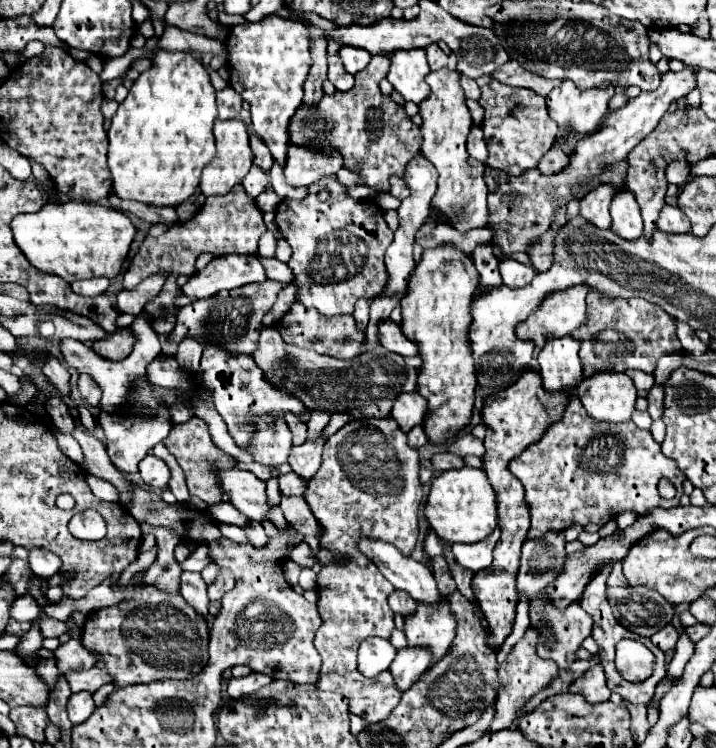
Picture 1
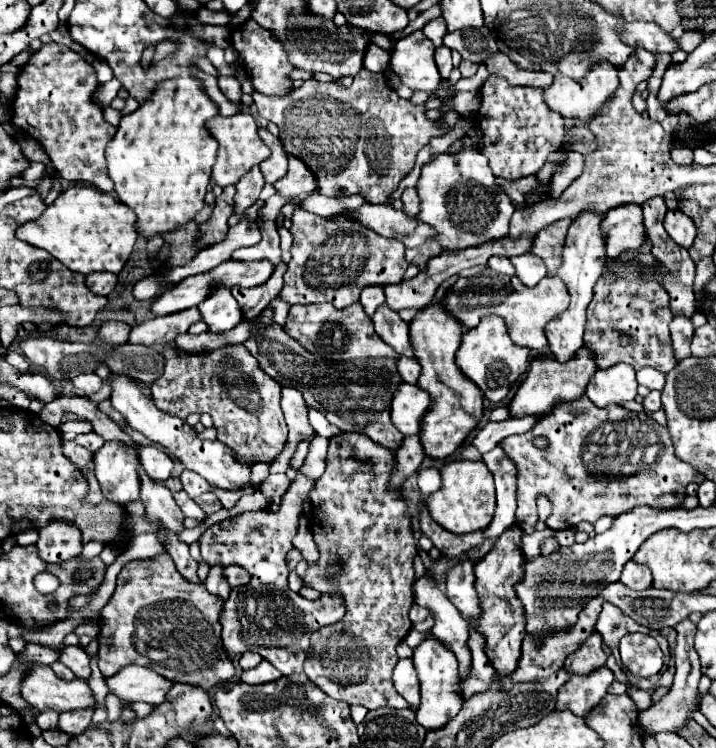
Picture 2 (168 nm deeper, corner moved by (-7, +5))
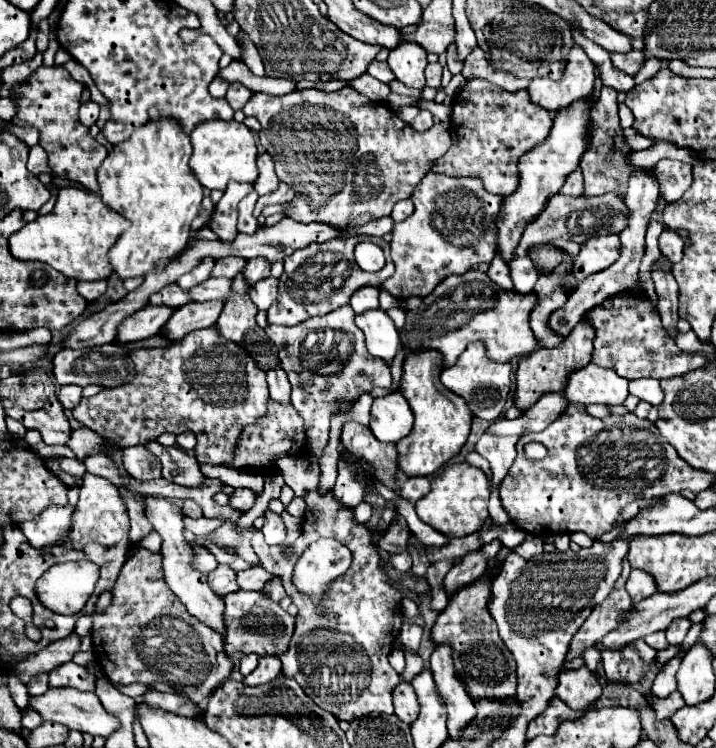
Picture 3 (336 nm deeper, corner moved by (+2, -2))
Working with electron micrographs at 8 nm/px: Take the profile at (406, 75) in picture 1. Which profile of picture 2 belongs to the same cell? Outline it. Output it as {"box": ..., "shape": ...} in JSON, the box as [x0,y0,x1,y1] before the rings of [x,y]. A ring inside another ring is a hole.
{"box":[391,30,441,94],"shape":[[[417,30],[395,44],[391,68],[413,92],[423,90],[427,94],[435,94],[441,84],[441,76],[435,66],[433,52],[433,42],[421,30]]]}

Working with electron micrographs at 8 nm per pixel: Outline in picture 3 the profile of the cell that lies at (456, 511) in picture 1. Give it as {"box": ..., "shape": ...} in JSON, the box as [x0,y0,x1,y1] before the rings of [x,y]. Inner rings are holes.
{"box":[416,463,488,539],"shape":[[[468,463],[450,465],[444,469],[444,473],[432,479],[430,493],[416,503],[416,513],[424,523],[432,525],[436,531],[448,535],[450,539],[464,537],[484,527],[484,521],[488,517],[488,495],[488,479],[480,469]]]}

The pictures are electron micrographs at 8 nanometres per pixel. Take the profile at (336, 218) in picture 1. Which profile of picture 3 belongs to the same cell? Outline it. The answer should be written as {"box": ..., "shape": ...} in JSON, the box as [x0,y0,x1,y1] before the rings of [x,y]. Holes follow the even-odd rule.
{"box":[268,237,394,325],"shape":[[[352,237],[352,239],[336,239],[334,241],[334,251],[326,251],[320,249],[320,245],[312,247],[312,253],[304,253],[304,249],[294,251],[292,255],[288,255],[284,259],[284,273],[278,279],[278,299],[272,303],[272,307],[268,309],[268,323],[276,323],[276,325],[296,325],[302,323],[310,317],[316,315],[326,315],[342,305],[348,303],[348,299],[352,297],[352,293],[364,285],[374,285],[380,287],[394,271],[394,263],[388,257],[390,253],[390,245],[384,239],[376,239],[376,237]],[[368,239],[376,245],[380,245],[386,253],[386,267],[378,273],[366,273],[362,271],[356,261],[354,261],[354,247],[358,241]]]}

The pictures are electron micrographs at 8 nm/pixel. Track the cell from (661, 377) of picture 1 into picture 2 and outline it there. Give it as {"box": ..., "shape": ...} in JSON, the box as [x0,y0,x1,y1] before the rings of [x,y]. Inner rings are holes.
{"box":[671,316,693,360],"shape":[[[675,316],[671,322],[671,338],[673,338],[673,350],[675,350],[675,358],[683,360],[691,356],[691,338],[693,338],[693,324],[689,318],[685,316]]]}

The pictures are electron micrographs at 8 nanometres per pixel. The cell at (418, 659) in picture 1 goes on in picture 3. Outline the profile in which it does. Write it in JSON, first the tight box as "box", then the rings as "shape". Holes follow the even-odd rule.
{"box":[394,683,420,725],"shape":[[[400,683],[394,689],[394,709],[396,709],[396,717],[406,723],[412,725],[416,721],[416,715],[420,713],[420,707],[416,703],[416,693],[412,691],[410,683]]]}

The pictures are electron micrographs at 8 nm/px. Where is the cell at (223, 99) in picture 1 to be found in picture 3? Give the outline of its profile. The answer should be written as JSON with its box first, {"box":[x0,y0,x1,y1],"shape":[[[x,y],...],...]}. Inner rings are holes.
{"box":[210,77,228,97],"shape":[[[214,77],[214,81],[210,83],[210,95],[212,97],[224,97],[228,91],[228,81],[224,81],[222,77]]]}

